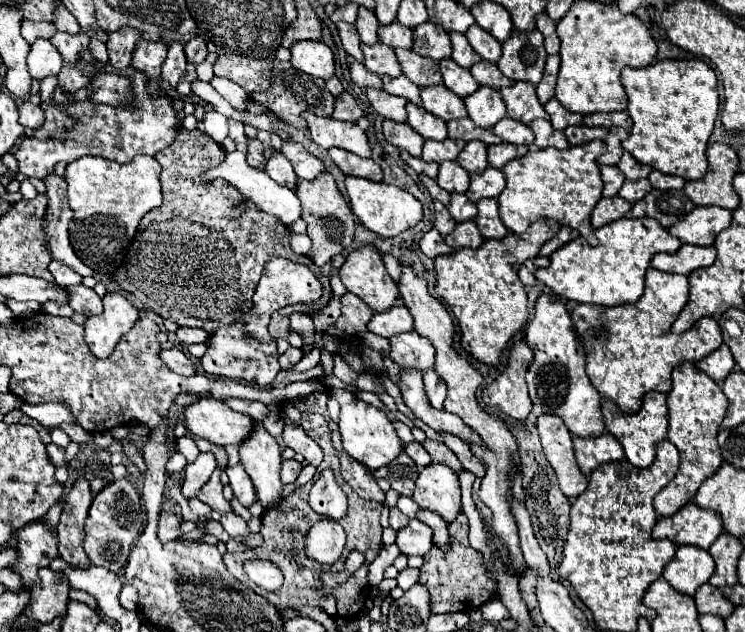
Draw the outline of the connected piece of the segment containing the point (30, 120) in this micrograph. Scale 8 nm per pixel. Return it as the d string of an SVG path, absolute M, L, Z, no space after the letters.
M29 99L21 101L19 103L19 123L29 129L37 129L43 123L43 109L31 103Z

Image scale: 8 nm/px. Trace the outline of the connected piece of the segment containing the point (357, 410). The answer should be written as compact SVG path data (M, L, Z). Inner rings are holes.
M353 395L345 397L345 399L337 399L341 405L341 415L339 415L339 431L343 437L343 447L345 451L359 463L365 463L371 471L389 465L401 451L403 451L403 443L395 433L395 427L391 423L391 419L387 417L385 411L355 399Z

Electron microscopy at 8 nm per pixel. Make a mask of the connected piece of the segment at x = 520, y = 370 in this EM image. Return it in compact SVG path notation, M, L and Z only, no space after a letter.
M515 343L509 355L507 369L483 389L483 403L487 407L499 407L513 419L527 419L531 413L531 399L527 393L525 373L533 361L533 353L527 343Z

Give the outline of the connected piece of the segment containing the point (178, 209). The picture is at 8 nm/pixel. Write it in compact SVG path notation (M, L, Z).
M181 129L173 145L159 151L155 159L163 165L163 173L161 173L163 205L159 209L153 209L141 219L133 245L127 253L127 259L111 277L121 289L137 297L145 307L153 309L163 319L175 321L177 325L207 329L207 333L211 335L215 327L239 321L245 313L251 311L251 297L259 283L263 265L269 259L287 257L291 261L309 265L315 273L321 271L309 261L309 257L297 255L291 249L287 227L271 213L265 213L255 205L245 205L247 207L245 215L241 215L239 219L233 219L231 211L227 209L243 201L239 189L235 189L223 179L213 179L207 187L201 185L201 179L199 179L201 173L211 167L219 167L225 161L225 149L219 143L215 143L209 135L205 135L199 129L193 129L193 131Z

